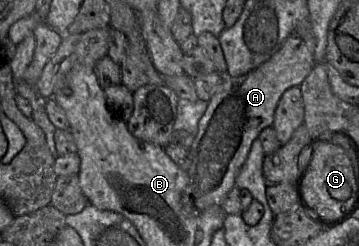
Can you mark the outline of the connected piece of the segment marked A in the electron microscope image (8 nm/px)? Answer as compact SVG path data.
M309 21L309 30L297 29L296 31L291 33L284 40L281 47L267 61L262 63L257 68L241 76L224 77L224 80L221 83L220 87L215 92L215 94L211 97L211 99L208 101L207 108L198 122L198 129L197 129L197 133L194 136L194 141L192 143L192 146L189 148L189 167L186 171L188 175L188 184L181 197L182 205L187 213L198 214L210 206L213 206L213 205L221 206L221 203L224 197L226 196L226 194L234 187L236 176L247 158L252 142L256 138L258 138L260 132L263 129L265 129L266 127L272 126L274 121L275 109L277 107L277 104L282 94L292 86L300 86L300 84L304 81L304 79L312 71L313 67L316 65L316 61L314 58L314 51L315 51L315 39L313 35L310 33L310 21Z

